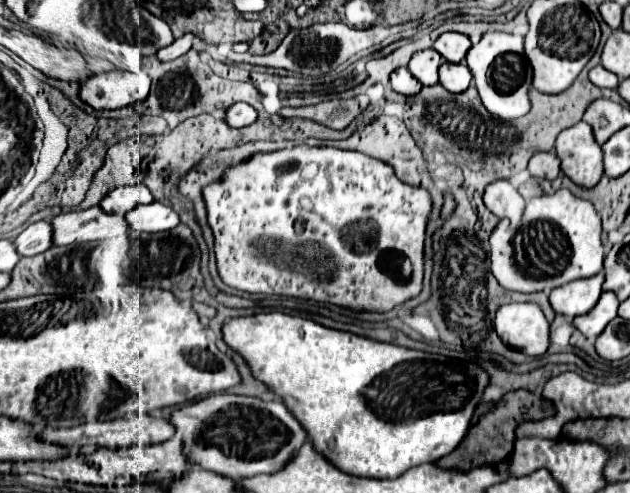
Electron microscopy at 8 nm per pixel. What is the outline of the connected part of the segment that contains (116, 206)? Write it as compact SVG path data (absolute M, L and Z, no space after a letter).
M136 183L136 185L126 185L126 187L118 187L118 189L110 191L110 195L106 195L106 199L102 199L100 207L106 213L126 215L134 207L146 205L152 201L154 201L154 197L152 197L150 189L144 183Z

